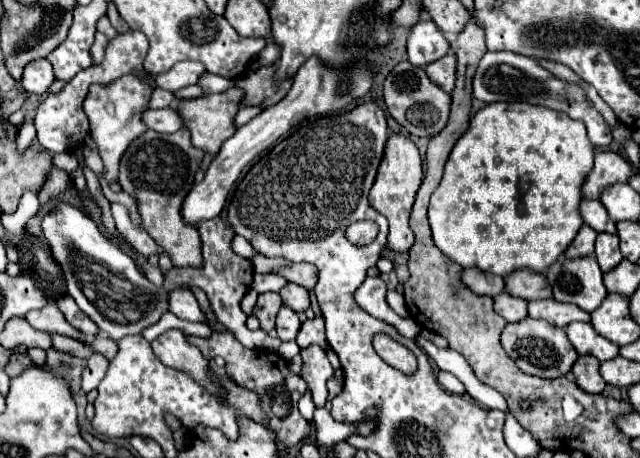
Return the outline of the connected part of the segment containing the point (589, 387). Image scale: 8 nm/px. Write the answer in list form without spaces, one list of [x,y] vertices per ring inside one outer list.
[[[580,356],[576,360],[576,364],[572,366],[572,376],[574,376],[576,384],[588,394],[602,394],[602,390],[606,386],[604,378],[600,376],[598,366],[600,366],[600,362],[592,356]]]

